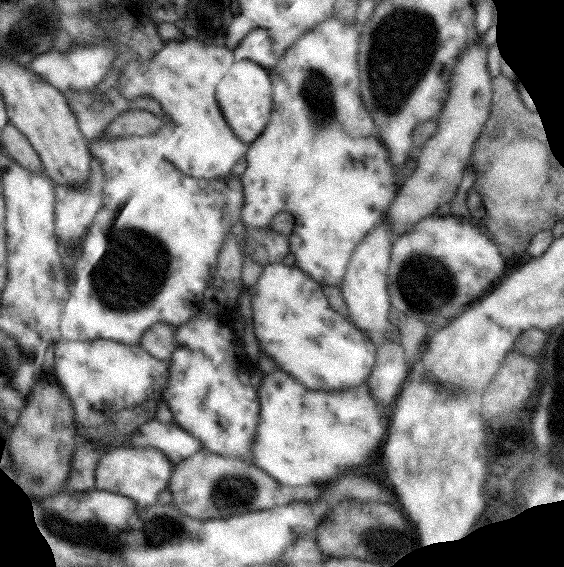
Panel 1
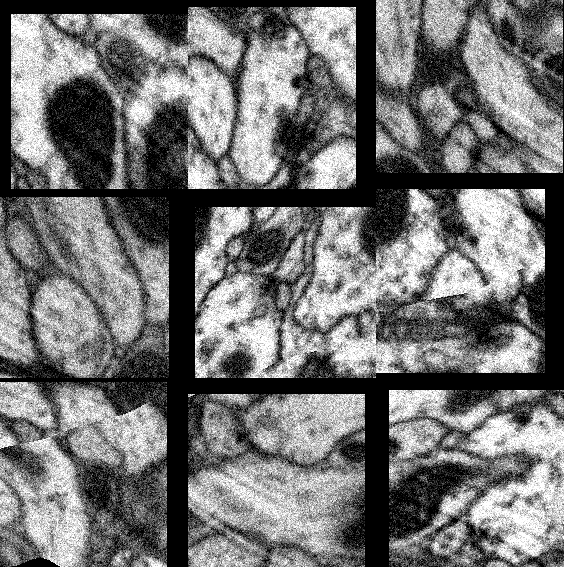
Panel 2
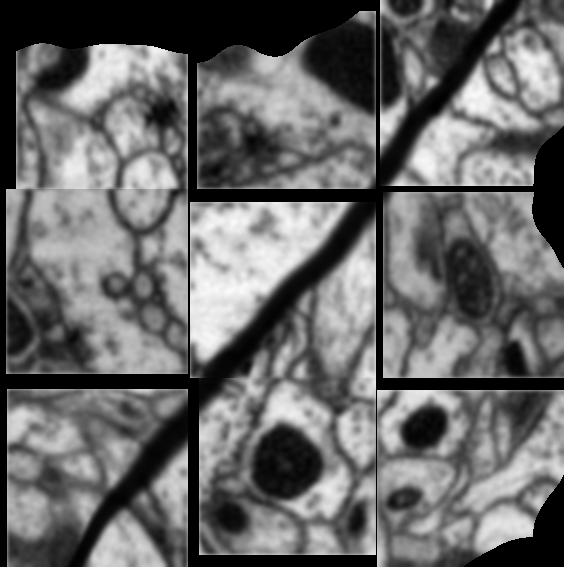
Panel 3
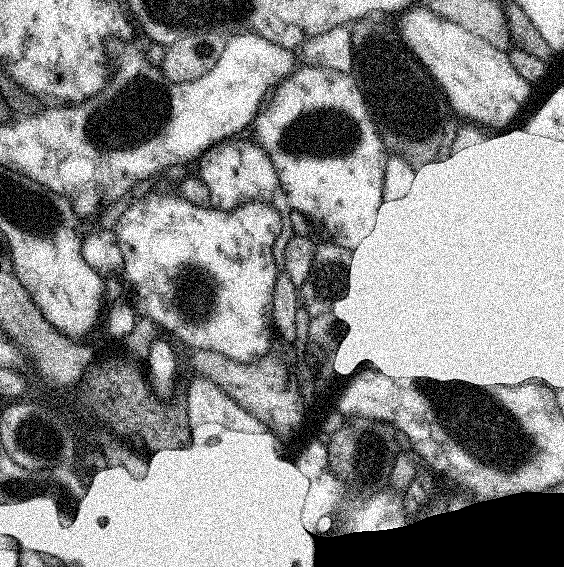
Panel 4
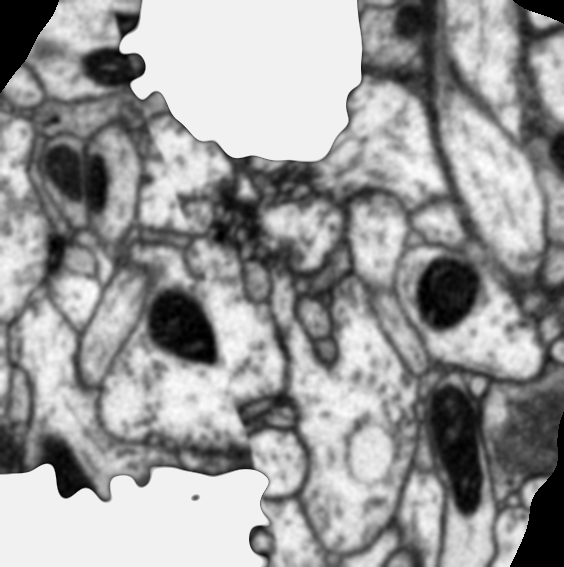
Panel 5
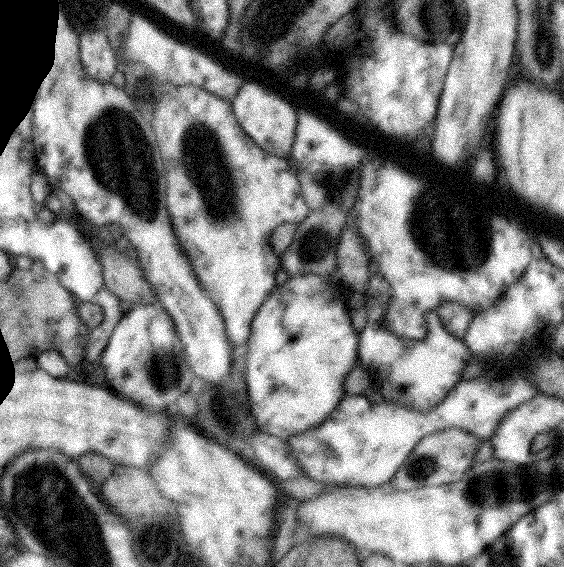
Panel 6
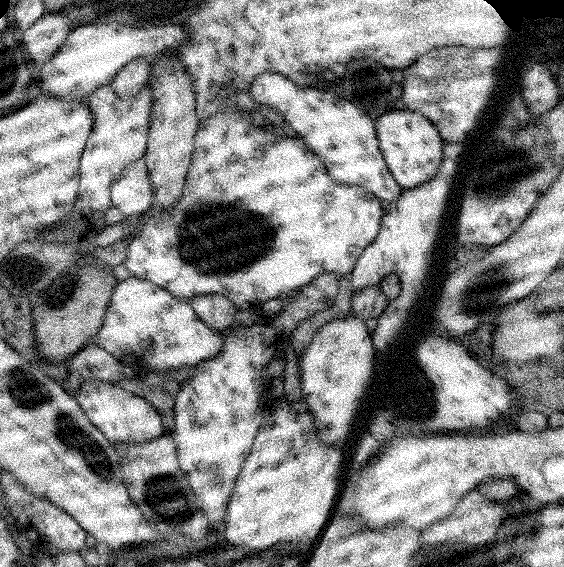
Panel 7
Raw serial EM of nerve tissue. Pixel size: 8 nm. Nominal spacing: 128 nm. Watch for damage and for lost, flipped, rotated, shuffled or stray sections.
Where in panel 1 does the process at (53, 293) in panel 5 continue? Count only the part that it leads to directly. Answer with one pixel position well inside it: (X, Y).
(73, 210)

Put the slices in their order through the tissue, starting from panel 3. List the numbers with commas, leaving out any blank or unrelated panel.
3, 5, 7, 1, 6, 2, 4

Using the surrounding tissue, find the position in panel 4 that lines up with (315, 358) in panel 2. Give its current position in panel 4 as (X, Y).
(273, 141)

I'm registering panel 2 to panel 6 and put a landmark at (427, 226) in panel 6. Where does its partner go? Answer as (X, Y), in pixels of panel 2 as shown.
(368, 225)

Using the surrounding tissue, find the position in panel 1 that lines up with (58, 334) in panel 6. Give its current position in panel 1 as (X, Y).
(531, 208)

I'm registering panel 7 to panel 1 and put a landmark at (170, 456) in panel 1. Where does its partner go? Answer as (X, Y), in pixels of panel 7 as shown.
(152, 425)

